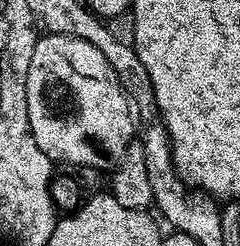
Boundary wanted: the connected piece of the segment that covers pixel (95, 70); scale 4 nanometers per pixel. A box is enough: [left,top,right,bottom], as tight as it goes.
[27,32,135,169]

